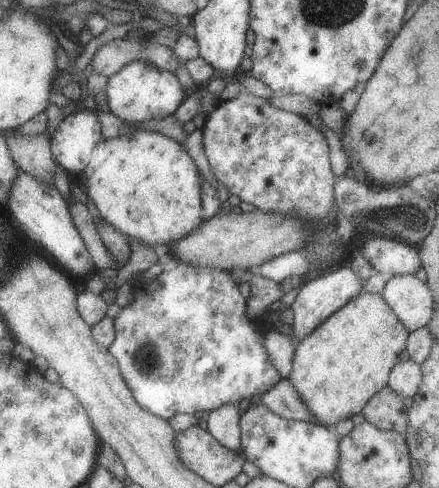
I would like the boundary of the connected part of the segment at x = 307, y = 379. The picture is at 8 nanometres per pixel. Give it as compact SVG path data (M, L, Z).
M361 291L357 296L354 296L351 300L348 300L342 307L339 307L333 314L330 314L319 326L315 327L307 336L304 336L295 345L294 355L292 358L292 369L289 373L288 379L295 387L296 393L299 393L301 401L308 406L308 409L312 412L312 417L318 422L319 425L323 425L328 429L332 429L335 424L345 418L351 418L357 412L361 412L363 405L385 385L388 384L389 372L393 366L399 362L399 353L406 348L406 340L410 332L400 323L400 320L395 316L395 313L388 307L388 304L383 300L381 295L375 293L368 293L367 291Z

